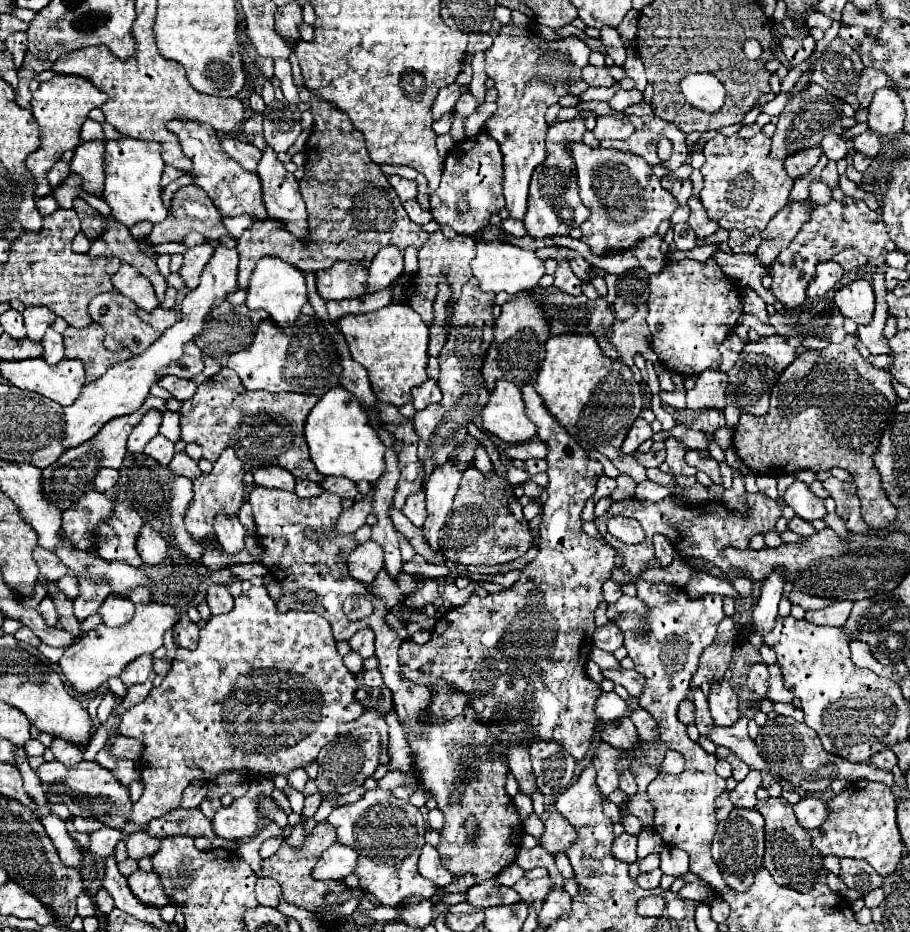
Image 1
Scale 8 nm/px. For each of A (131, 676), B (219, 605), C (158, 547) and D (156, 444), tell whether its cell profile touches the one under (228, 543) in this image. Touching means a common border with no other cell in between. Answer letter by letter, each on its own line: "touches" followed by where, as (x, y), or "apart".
A: apart
B: apart
C: apart
D: apart

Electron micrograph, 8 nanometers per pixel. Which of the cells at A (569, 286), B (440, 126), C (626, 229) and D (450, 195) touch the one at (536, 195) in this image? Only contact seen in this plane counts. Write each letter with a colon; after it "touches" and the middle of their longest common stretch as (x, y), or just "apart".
A: apart
B: apart
C: touches (577, 182)
D: apart

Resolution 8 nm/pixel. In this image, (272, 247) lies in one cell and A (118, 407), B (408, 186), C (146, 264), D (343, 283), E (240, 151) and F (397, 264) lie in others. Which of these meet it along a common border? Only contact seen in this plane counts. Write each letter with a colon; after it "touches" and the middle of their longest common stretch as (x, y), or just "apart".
A: touches (237, 268)
B: touches (394, 190)
C: apart
D: touches (340, 261)
E: apart
F: touches (384, 247)

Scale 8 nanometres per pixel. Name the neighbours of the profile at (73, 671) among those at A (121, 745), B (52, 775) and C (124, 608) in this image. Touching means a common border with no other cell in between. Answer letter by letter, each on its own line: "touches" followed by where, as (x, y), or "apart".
A: apart
B: apart
C: touches (121, 624)

